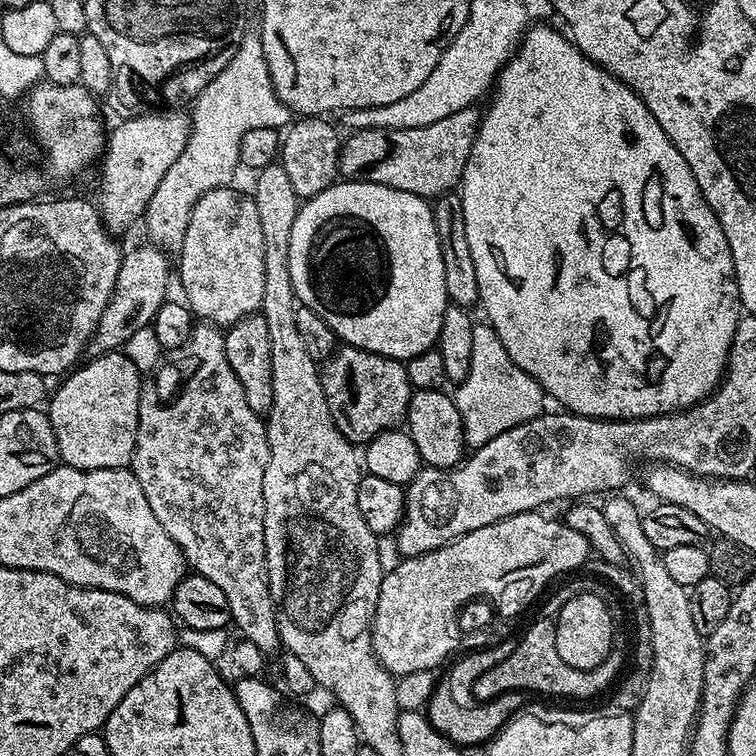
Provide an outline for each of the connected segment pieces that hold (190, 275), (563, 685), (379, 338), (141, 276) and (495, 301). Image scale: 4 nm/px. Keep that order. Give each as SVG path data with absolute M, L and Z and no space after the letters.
M232 186L215 188L198 198L190 214L190 226L186 226L186 238L178 249L183 299L201 321L217 326L227 326L259 313L262 290L266 286L266 258L262 254L262 222L258 222L258 206L251 195L243 196L234 189Z
M551 619L540 620L537 624L530 625L525 630L524 637L516 640L512 653L507 658L502 658L498 666L490 666L490 670L486 670L486 674L482 674L474 682L472 692L476 699L493 700L505 696L508 692L541 692L544 696L588 700L591 696L598 695L603 688L613 687L614 681L621 675L620 667L624 664L624 648L620 642L613 643L610 654L606 662L602 662L602 666L594 666L594 670L574 670L574 666L566 666L566 662L562 662L558 655L558 646L554 646L555 633L556 626Z
M349 180L330 185L326 190L322 190L322 194L307 197L300 205L298 216L301 221L308 220L311 216L328 216L320 224L321 230L324 231L324 237L321 238L320 245L312 252L312 300L310 300L310 306L326 322L326 326L330 326L330 330L334 330L337 341L379 356L389 356L390 359L401 362L407 362L412 357L422 354L439 341L442 318L450 306L450 301L446 294L446 269L442 266L442 246L438 238L438 230L434 226L432 204L425 197L418 194L406 194L406 190L394 190L390 186L367 184L364 180Z
M144 242L141 248L132 248L120 257L120 269L116 275L116 283L111 285L112 297L96 324L96 333L86 344L89 357L102 356L106 352L123 349L127 340L132 340L136 332L149 327L156 319L158 310L164 301L169 299L168 292L168 256L169 253L159 246Z
M540 22L524 33L519 48L505 62L499 76L494 81L494 91L491 93L491 96L493 95L492 105L489 106L488 112L486 108L483 113L476 141L470 150L470 158L466 162L466 170L458 185L462 198L462 218L466 218L466 243L470 245L470 255L474 258L474 271L478 273L479 307L484 308L485 314L488 315L485 316L487 323L491 324L498 334L502 346L506 346L506 354L510 354L514 366L526 370L526 374L533 376L545 393L551 399L553 396L560 403L557 405L561 409L573 412L575 416L589 416L595 420L641 420L643 416L661 416L667 412L679 412L680 409L691 408L692 405L699 404L707 396L711 396L720 387L720 381L724 378L728 351L732 345L736 324L742 315L730 246L726 242L726 234L722 230L714 210L706 202L690 166L686 166L686 158L682 158L682 154L678 154L674 142L670 142L670 138L666 138L666 130L662 130L662 126L658 126L654 114L650 114L650 110L646 110L642 98L638 98L638 94L634 90L630 90L616 76L611 76L595 60L580 53L576 45L561 29L560 32L556 28L547 28L544 22Z

